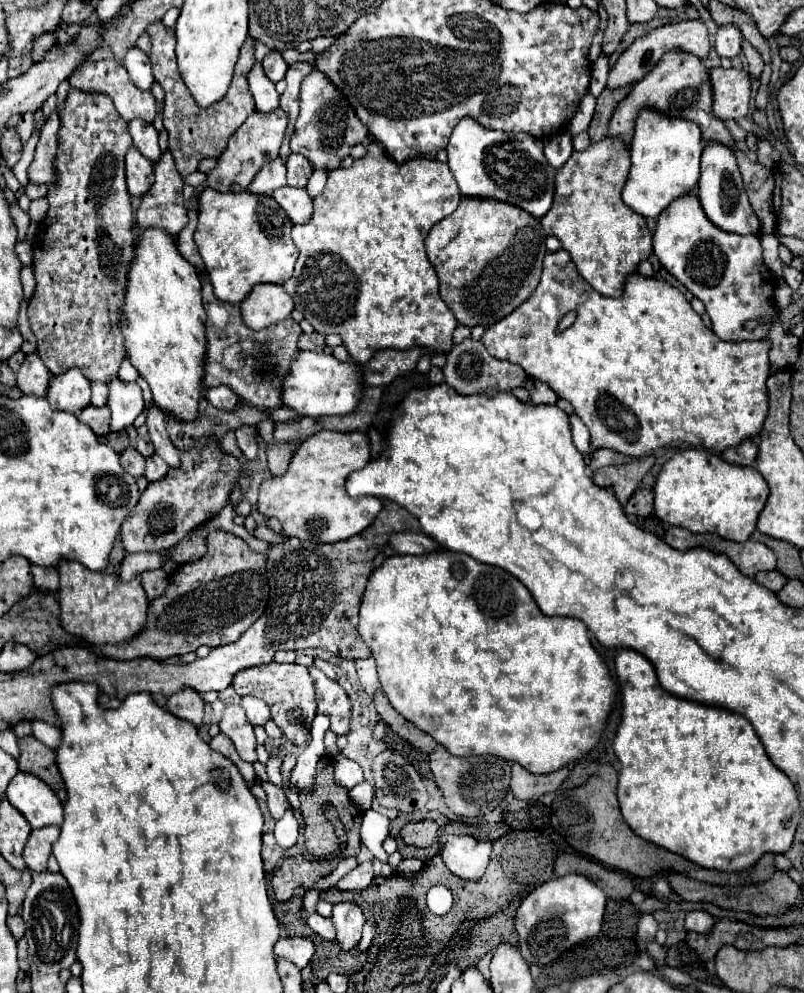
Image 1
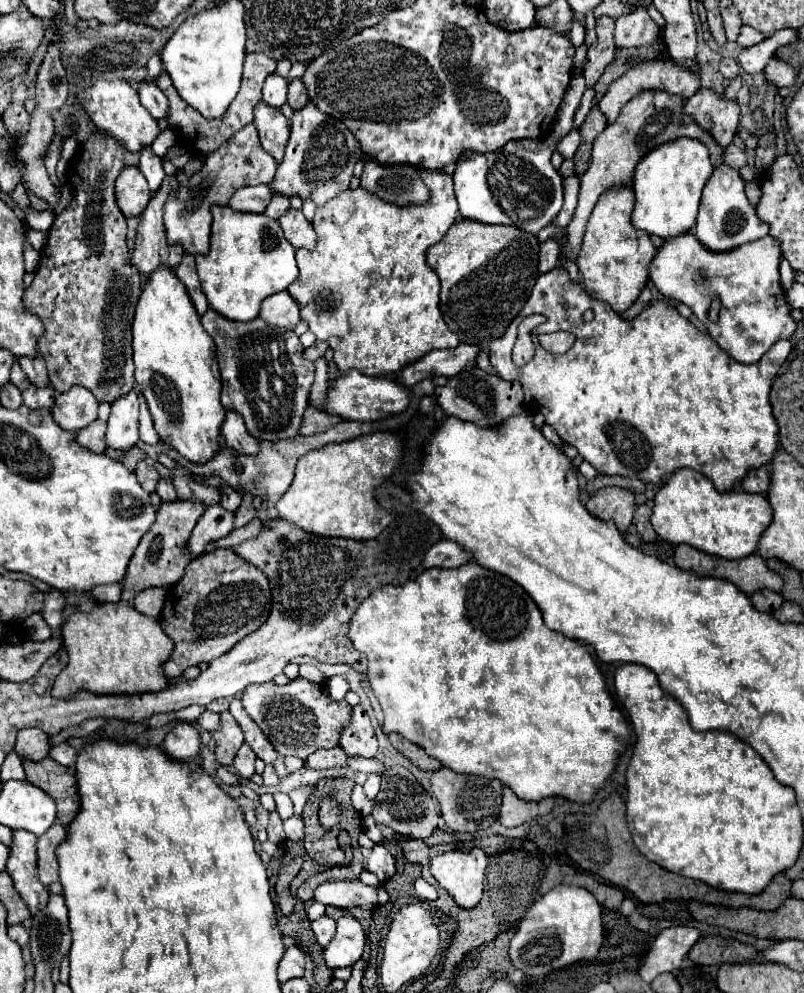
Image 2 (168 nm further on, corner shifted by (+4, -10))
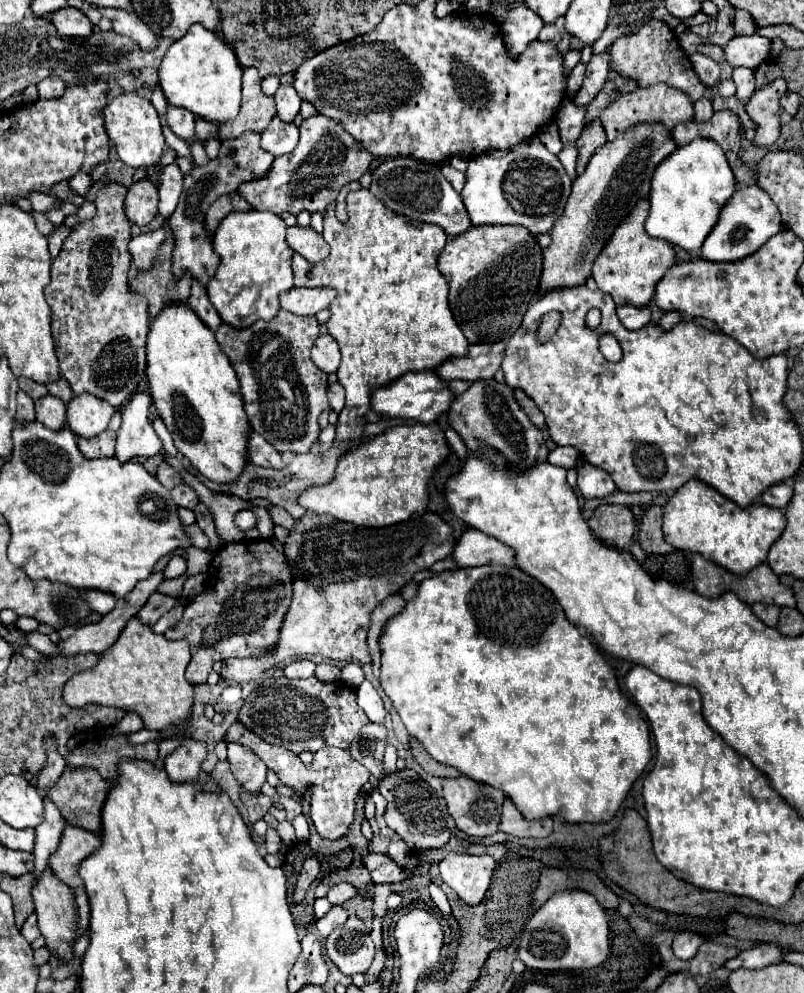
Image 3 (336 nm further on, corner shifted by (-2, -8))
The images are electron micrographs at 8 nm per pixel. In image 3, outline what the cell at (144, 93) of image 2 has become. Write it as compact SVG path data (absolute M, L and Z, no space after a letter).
M168 104L166 106L166 122L170 130L182 140L194 140L194 114L186 108L178 108Z

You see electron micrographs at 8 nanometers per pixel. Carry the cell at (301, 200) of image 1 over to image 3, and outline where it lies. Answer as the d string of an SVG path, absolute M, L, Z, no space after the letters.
M298 224L288 228L288 244L294 252L302 254L310 262L320 262L330 254L330 246L324 242L322 234L318 234L312 226L302 228Z

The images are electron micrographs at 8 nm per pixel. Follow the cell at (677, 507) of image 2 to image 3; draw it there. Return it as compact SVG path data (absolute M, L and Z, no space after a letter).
M692 478L680 486L664 506L664 538L680 550L704 554L708 560L736 572L746 574L752 566L766 560L770 546L778 540L786 526L782 510L766 504L750 504L746 508L724 498L716 488Z

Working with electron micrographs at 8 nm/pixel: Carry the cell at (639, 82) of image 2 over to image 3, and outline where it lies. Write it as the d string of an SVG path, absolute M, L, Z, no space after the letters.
M664 82L660 84L652 84L652 86L638 86L628 94L622 94L620 98L616 98L616 102L612 102L610 106L606 106L600 114L600 120L604 124L604 130L608 134L608 140L614 140L622 130L638 124L638 122L662 122L664 126L674 128L678 122L690 120L694 116L694 102L692 98L672 86L666 86Z

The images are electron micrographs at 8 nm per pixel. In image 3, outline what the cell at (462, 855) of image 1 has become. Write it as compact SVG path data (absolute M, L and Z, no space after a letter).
M450 852L440 862L440 876L466 904L476 906L490 886L494 868L496 860L488 854L472 856Z

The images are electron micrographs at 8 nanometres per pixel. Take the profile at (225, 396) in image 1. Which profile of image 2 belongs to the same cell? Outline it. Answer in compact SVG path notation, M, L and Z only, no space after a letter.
M228 412L224 426L222 426L222 436L226 440L226 446L240 454L256 454L258 452L258 440L252 438L244 426L242 416L236 412Z

